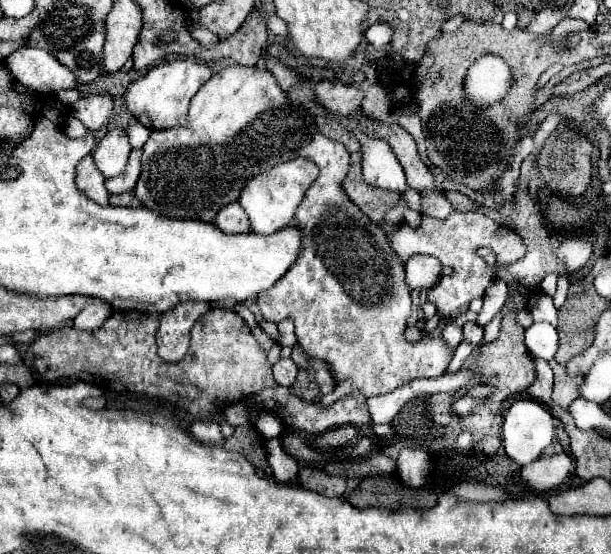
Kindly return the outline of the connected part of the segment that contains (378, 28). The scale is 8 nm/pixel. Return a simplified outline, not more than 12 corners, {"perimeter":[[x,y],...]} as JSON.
{"perimeter":[[385,21],[371,23],[367,41],[381,49],[391,43],[393,27]]}

